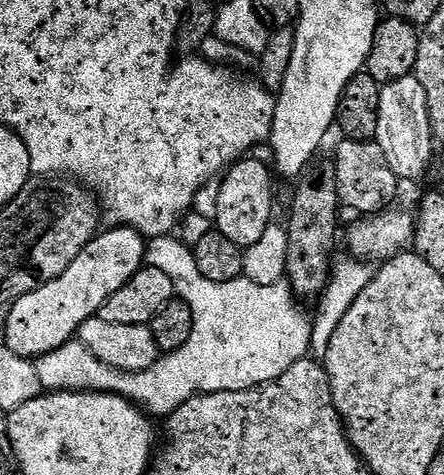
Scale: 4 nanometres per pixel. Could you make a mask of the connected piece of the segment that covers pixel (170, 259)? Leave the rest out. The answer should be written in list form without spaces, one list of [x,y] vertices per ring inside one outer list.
[[[166,234],[160,238],[150,239],[147,242],[145,262],[153,268],[161,268],[161,272],[165,272],[165,276],[173,280],[176,295],[191,306],[195,325],[193,336],[189,336],[189,340],[185,340],[181,348],[177,348],[172,354],[163,354],[156,360],[154,366],[145,368],[141,372],[118,370],[97,360],[97,356],[93,356],[93,352],[89,352],[89,348],[85,348],[83,342],[78,340],[66,342],[61,348],[34,359],[37,376],[41,380],[44,391],[82,390],[92,394],[116,394],[135,403],[152,419],[165,420],[170,414],[177,412],[177,408],[181,408],[185,400],[193,400],[199,394],[237,392],[254,386],[264,386],[266,382],[276,382],[286,370],[293,368],[293,364],[297,364],[297,360],[308,357],[309,351],[316,359],[323,359],[325,352],[329,352],[329,340],[333,340],[333,332],[337,332],[337,324],[341,324],[341,316],[345,316],[345,312],[353,308],[353,300],[357,300],[361,292],[365,292],[373,273],[372,267],[367,267],[363,263],[366,261],[363,260],[336,261],[331,278],[327,281],[327,289],[318,299],[319,311],[316,312],[315,323],[311,326],[306,312],[299,307],[300,299],[286,281],[277,284],[253,284],[244,277],[228,282],[205,280],[205,276],[201,276],[201,268],[197,268],[194,249],[175,237]]]

